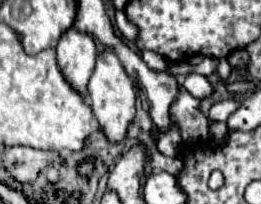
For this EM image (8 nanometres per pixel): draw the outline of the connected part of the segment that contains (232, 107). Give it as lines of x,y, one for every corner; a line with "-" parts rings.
229,99
229,101
219,101
219,103
215,103
211,109
209,109
209,115
211,115
211,119
215,119
215,121
227,121
237,109
239,109
239,101
235,101
235,99

